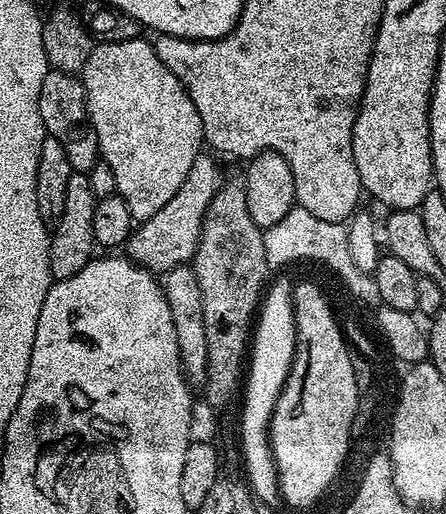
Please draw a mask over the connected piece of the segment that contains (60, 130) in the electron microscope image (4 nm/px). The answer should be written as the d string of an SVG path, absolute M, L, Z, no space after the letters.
M50 70L42 78L42 94L38 98L38 114L42 114L45 133L53 136L66 150L66 158L73 172L89 173L100 160L98 138L88 117L88 103L84 93L84 82L71 72Z

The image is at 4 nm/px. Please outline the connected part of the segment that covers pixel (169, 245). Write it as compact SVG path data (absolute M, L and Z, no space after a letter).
M201 154L194 158L194 166L190 166L190 174L186 174L186 182L178 186L178 194L154 214L154 218L143 221L129 235L126 241L126 255L133 264L153 274L169 272L171 268L187 265L198 250L198 242L204 225L204 215L214 198L220 192L220 185L225 183L226 176L220 173L220 164L212 154Z

